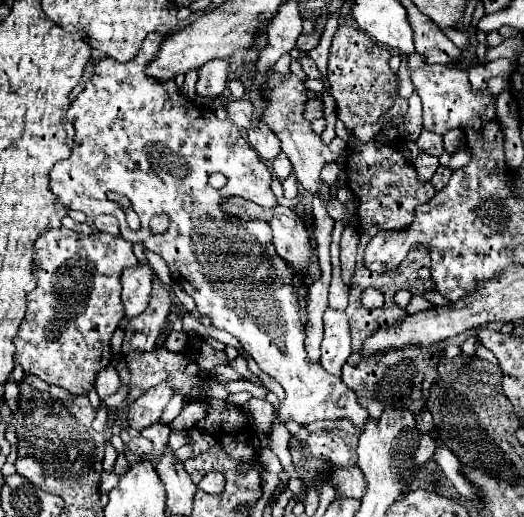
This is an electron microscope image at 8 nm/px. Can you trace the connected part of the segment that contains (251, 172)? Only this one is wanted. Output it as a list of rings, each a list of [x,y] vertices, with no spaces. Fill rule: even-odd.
[[[148,34],[136,58],[130,62],[122,64],[114,58],[102,58],[96,64],[94,76],[68,108],[68,122],[76,130],[74,146],[70,158],[58,162],[50,170],[50,190],[66,208],[84,212],[88,218],[96,218],[100,214],[116,216],[122,238],[130,242],[144,242],[146,250],[152,250],[164,258],[174,282],[178,282],[194,298],[198,312],[208,314],[216,328],[236,336],[244,350],[256,360],[260,370],[280,382],[280,386],[286,390],[286,398],[280,402],[272,424],[286,424],[292,420],[306,426],[314,420],[348,418],[354,422],[356,430],[362,432],[368,412],[358,402],[356,394],[342,382],[340,376],[326,374],[320,362],[308,360],[304,348],[304,322],[294,290],[294,274],[272,246],[270,224],[262,220],[248,220],[240,226],[224,210],[224,202],[230,196],[250,200],[262,208],[278,206],[278,200],[270,190],[272,174],[266,162],[260,160],[256,150],[246,142],[244,132],[240,132],[230,120],[218,120],[210,108],[196,110],[178,90],[174,80],[160,84],[144,74],[146,62],[150,62],[150,58],[154,58],[158,52],[162,38],[162,34]],[[214,172],[222,172],[228,180],[222,190],[208,186],[208,176]],[[108,190],[130,198],[142,222],[138,232],[126,226],[124,210],[106,198]],[[160,214],[170,218],[170,228],[164,234],[152,234],[150,220]]]

